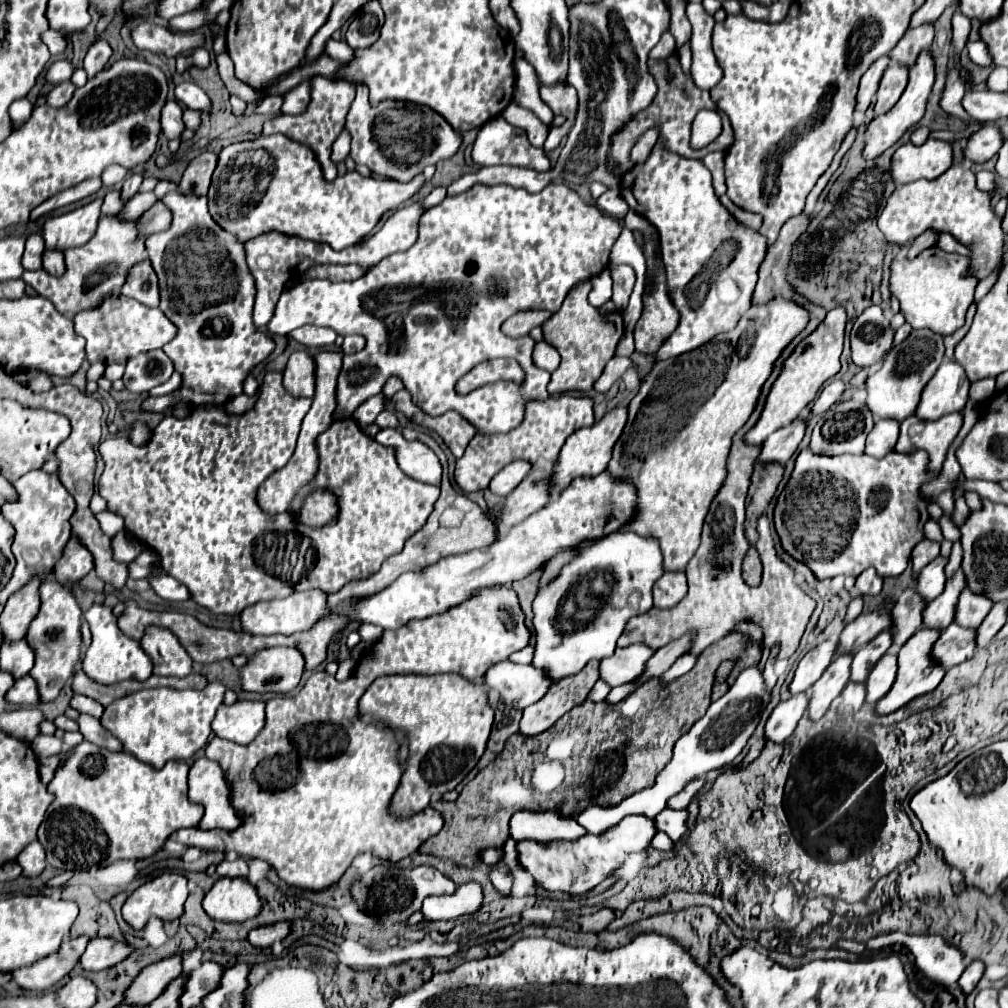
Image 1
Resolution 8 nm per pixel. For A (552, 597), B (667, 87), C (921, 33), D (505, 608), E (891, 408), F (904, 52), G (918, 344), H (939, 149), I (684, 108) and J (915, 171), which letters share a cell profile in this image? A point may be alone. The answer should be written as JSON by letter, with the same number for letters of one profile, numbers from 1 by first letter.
{"A":1,"B":2,"C":3,"D":4,"E":5,"F":3,"G":5,"H":6,"I":2,"J":6}

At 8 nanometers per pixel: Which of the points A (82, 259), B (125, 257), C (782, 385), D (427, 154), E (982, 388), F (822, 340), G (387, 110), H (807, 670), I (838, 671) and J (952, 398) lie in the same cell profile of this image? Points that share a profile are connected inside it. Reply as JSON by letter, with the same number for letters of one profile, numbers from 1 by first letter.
{"A":1,"B":1,"C":2,"D":3,"E":4,"F":2,"G":3,"H":5,"I":6,"J":7}

